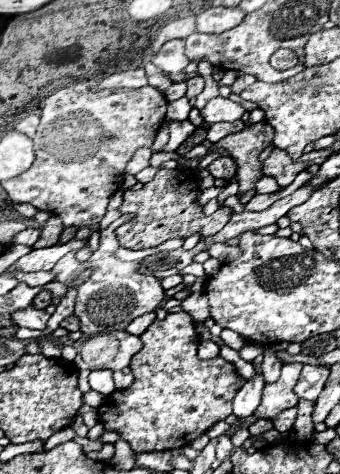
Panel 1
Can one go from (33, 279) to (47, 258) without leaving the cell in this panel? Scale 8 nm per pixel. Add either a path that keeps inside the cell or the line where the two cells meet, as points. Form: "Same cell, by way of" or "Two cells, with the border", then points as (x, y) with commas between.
Two cells, with the border (17, 278), (18, 273), (26, 274), (51, 271)

